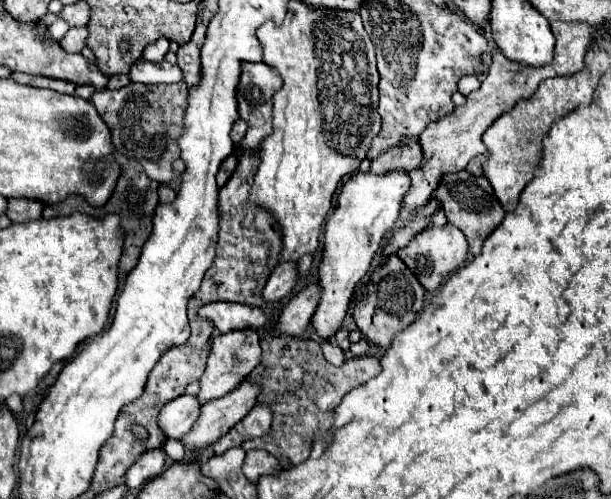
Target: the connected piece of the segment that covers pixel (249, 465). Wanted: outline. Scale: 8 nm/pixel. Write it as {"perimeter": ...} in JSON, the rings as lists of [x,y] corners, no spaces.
{"perimeter":[[[252,450],[252,452],[246,452],[246,460],[244,460],[244,466],[242,466],[242,472],[244,476],[250,480],[250,482],[258,482],[260,476],[264,474],[278,474],[282,468],[278,464],[278,460],[264,452],[264,450]]]}

